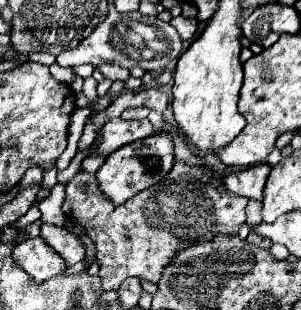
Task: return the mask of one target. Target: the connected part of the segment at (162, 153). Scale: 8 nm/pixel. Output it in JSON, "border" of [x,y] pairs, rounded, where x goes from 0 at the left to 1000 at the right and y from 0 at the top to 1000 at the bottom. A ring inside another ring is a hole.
{"border":[[[538,426],[518,439],[419,465],[385,490],[372,490],[352,510],[346,535],[319,555],[319,574],[326,574],[332,613],[379,652],[379,665],[399,665],[405,652],[432,645],[445,626],[512,600],[518,587],[538,587],[538,574],[551,574],[571,535],[578,535],[578,465],[571,465],[571,445]]]}

